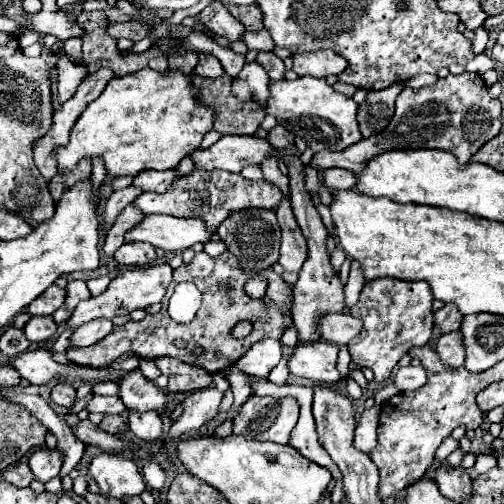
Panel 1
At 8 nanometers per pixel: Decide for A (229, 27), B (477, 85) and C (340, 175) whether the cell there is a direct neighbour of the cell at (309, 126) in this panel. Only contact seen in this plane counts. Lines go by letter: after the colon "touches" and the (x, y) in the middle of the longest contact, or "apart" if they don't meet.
A: apart
B: touches (338, 150)
C: apart

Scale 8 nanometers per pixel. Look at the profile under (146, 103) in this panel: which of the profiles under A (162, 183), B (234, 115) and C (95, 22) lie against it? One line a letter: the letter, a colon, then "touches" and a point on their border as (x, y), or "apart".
A: touches (143, 170)
B: touches (203, 101)
C: touches (141, 68)

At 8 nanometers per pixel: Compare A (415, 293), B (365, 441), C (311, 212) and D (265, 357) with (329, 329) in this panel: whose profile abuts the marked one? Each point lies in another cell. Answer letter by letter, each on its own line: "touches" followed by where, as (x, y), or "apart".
A: touches (359, 331)
B: apart
C: touches (321, 317)
D: apart

